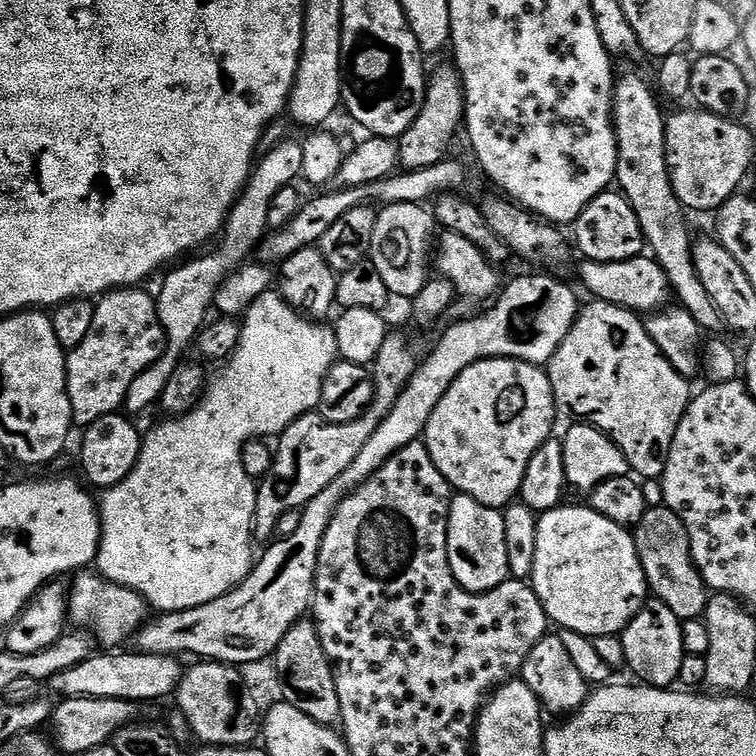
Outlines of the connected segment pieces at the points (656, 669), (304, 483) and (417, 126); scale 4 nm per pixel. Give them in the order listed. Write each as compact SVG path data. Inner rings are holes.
M653 599L645 604L619 635L624 647L627 671L632 671L639 683L649 688L671 689L678 681L678 670L686 655L682 646L682 622L661 600Z
M396 330L389 331L388 336L382 342L382 350L378 350L374 363L371 365L372 374L372 404L354 422L345 424L331 424L323 420L315 411L297 415L296 419L279 433L280 445L274 448L272 465L270 470L259 481L256 490L256 515L254 517L254 536L257 541L268 542L276 536L278 518L287 512L300 512L354 458L358 458L362 446L370 439L370 434L378 430L382 418L390 414L394 402L398 402L398 394L402 394L404 387L408 385L408 379L416 372L418 355L412 349L412 344Z
M448 66L438 69L432 77L430 76L426 80L427 92L421 113L418 114L413 125L406 130L404 136L398 140L399 167L410 172L426 166L434 166L439 160L445 159L449 155L448 147L451 146L456 131L461 131L464 122L464 87L459 72L455 67Z

